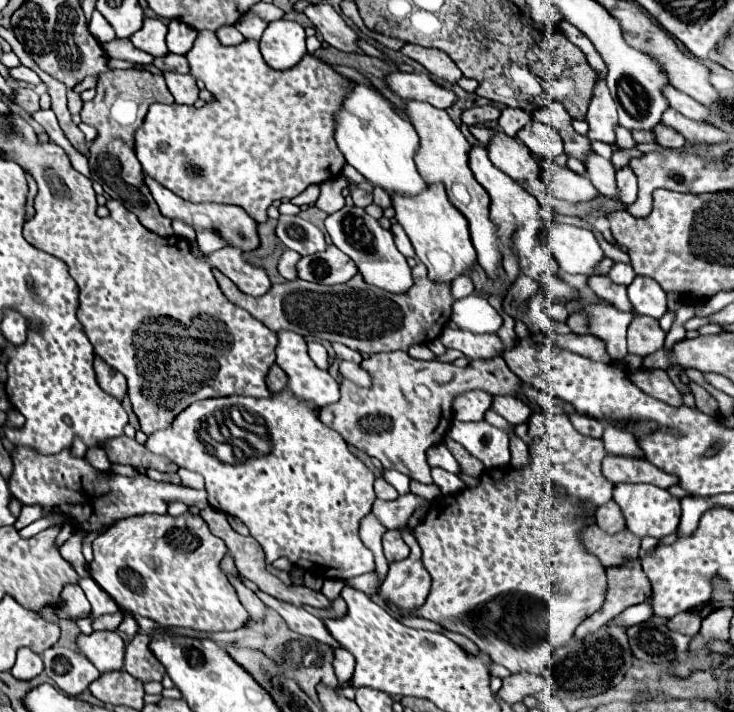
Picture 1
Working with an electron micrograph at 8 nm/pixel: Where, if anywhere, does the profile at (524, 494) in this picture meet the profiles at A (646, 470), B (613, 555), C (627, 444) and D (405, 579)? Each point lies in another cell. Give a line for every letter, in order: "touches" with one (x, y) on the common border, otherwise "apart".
A: touches (603, 471)
B: touches (589, 549)
C: touches (603, 445)
D: touches (430, 584)

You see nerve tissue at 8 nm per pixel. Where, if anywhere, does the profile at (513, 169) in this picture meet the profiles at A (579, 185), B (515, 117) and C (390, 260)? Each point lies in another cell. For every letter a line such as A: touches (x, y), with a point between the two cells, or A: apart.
A: touches (541, 168)
B: touches (506, 134)
C: apart

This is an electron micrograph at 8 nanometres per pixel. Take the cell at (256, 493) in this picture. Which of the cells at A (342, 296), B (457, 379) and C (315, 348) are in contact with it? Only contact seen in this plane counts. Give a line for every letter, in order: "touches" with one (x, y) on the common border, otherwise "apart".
A: touches (293, 332)
B: touches (326, 424)
C: touches (313, 360)

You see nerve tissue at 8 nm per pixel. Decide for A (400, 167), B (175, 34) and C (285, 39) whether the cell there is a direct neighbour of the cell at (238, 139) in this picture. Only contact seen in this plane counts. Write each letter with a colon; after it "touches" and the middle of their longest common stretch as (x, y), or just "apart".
A: touches (336, 126)
B: touches (192, 44)
C: touches (272, 66)

